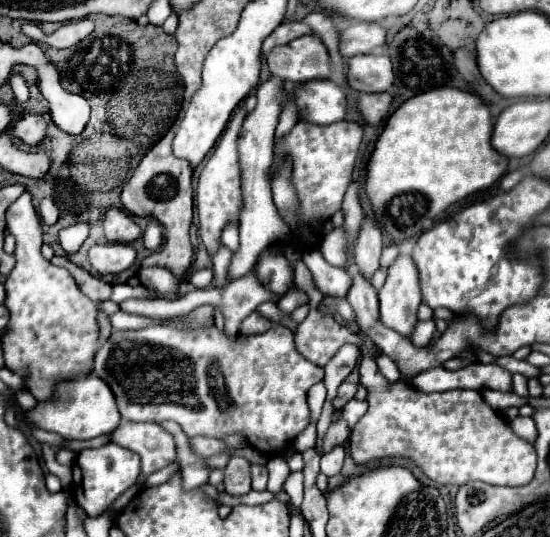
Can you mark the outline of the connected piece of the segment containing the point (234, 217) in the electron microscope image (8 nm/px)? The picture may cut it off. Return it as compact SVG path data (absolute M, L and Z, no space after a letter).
M237 107L231 121L227 123L221 139L217 141L211 157L207 159L201 177L199 177L199 185L197 185L197 209L199 209L199 237L203 239L209 257L213 259L215 253L219 251L219 239L223 229L229 223L239 223L239 213L243 207L243 189L241 189L241 167L239 167L239 153L237 153L237 137L243 125L243 119L247 117L247 113Z

